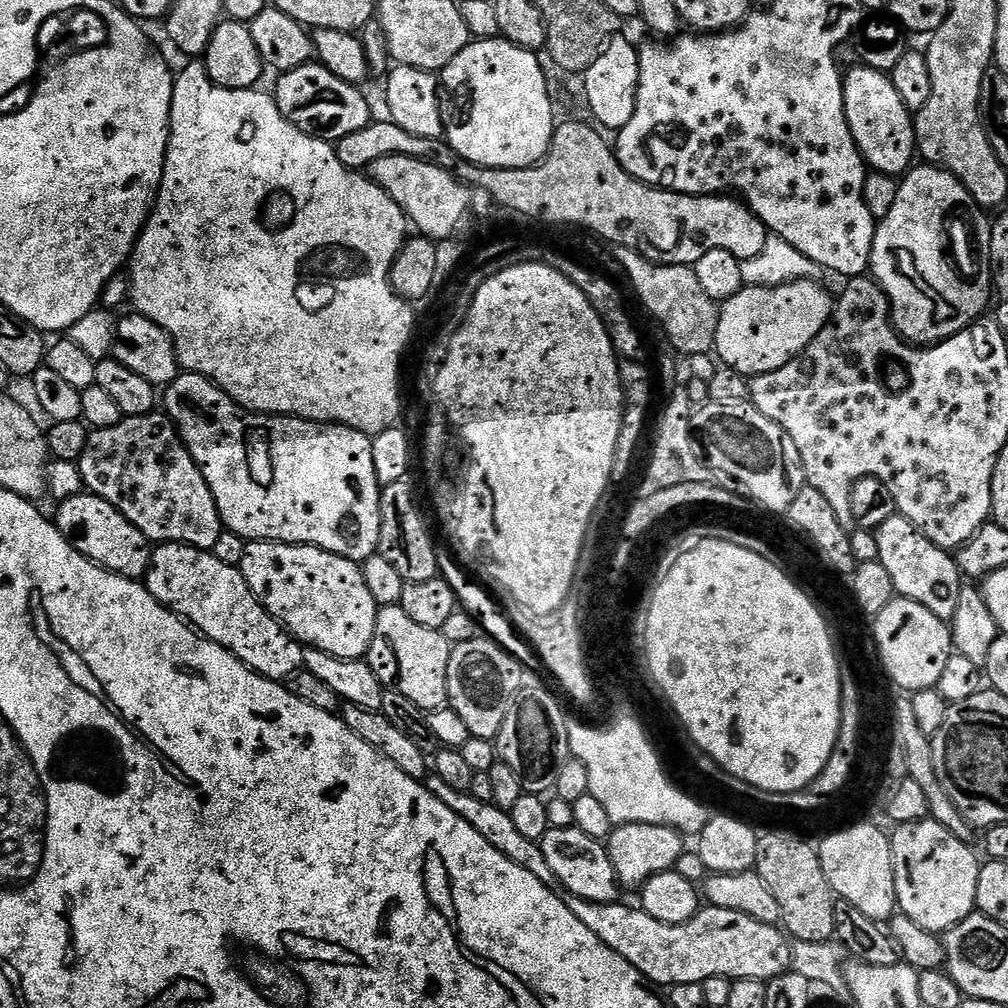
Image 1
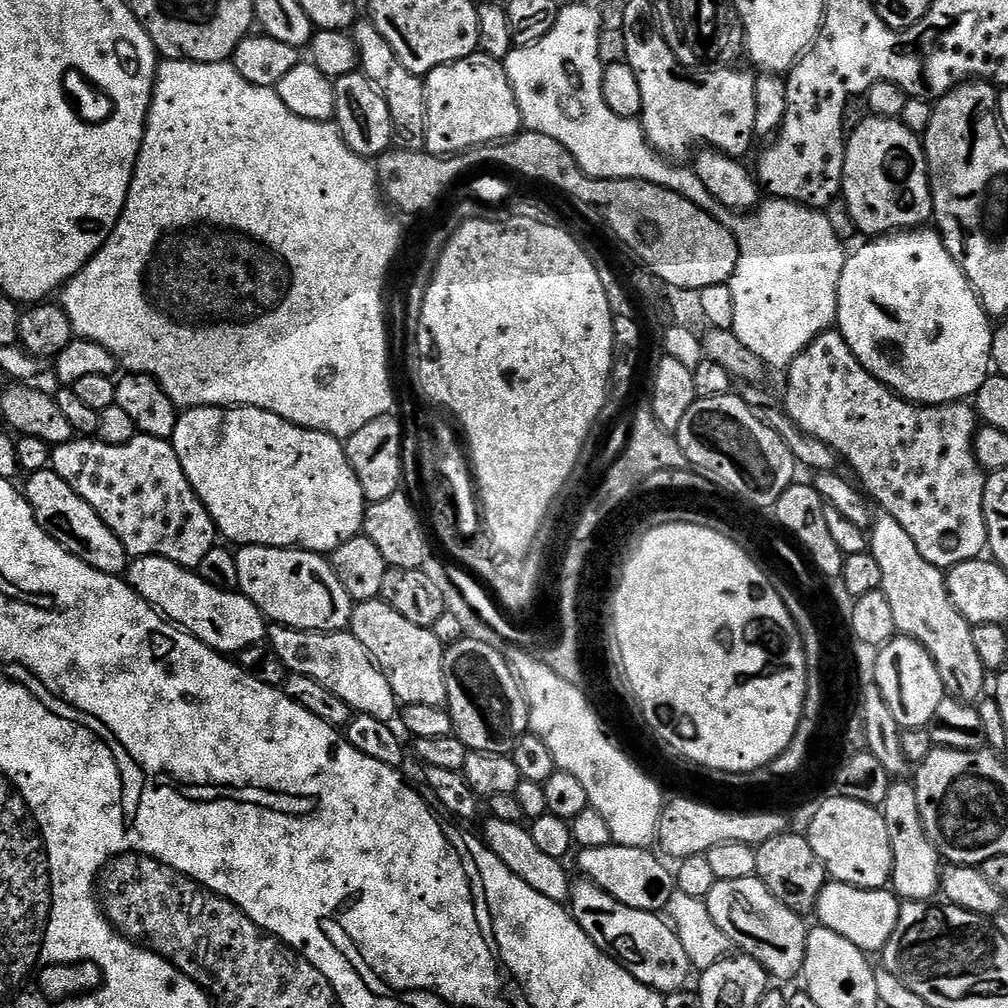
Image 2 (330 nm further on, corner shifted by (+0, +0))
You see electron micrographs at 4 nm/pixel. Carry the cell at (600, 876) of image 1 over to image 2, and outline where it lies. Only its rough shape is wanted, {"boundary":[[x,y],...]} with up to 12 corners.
{"boundary":[[593,880],[570,893],[575,927],[645,989],[694,972],[678,934]]}

